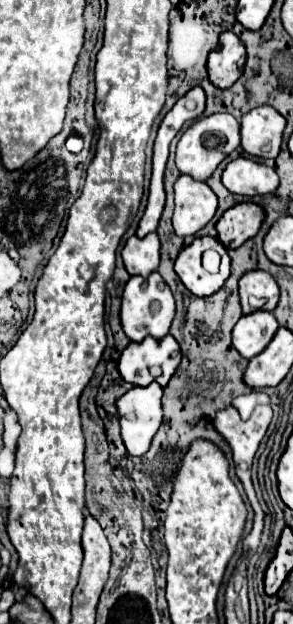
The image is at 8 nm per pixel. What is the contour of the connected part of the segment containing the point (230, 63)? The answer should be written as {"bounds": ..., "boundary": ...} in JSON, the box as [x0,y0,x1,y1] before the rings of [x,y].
{"bounds":[208,31,246,89],"boundary":[[[224,31],[218,45],[220,47],[208,55],[208,75],[216,87],[228,89],[242,75],[246,63],[246,47],[232,31]]]}

